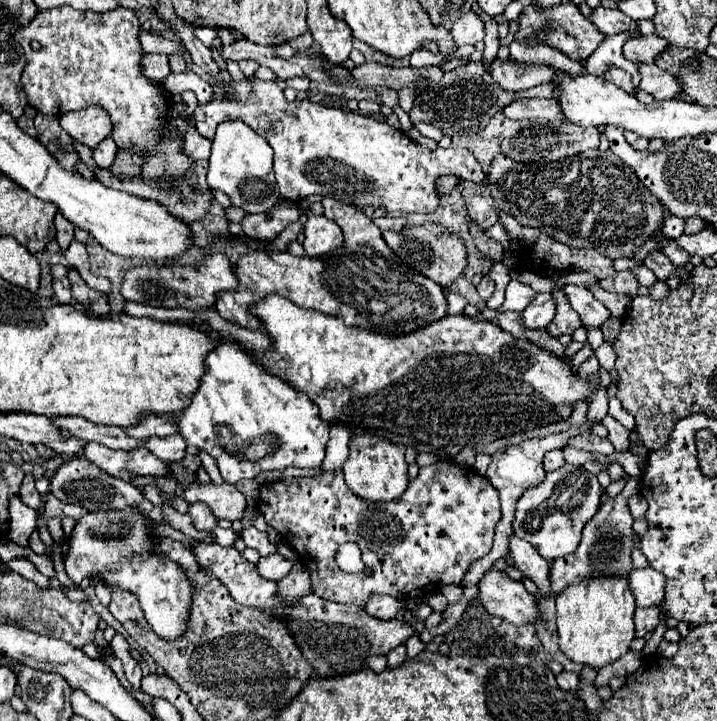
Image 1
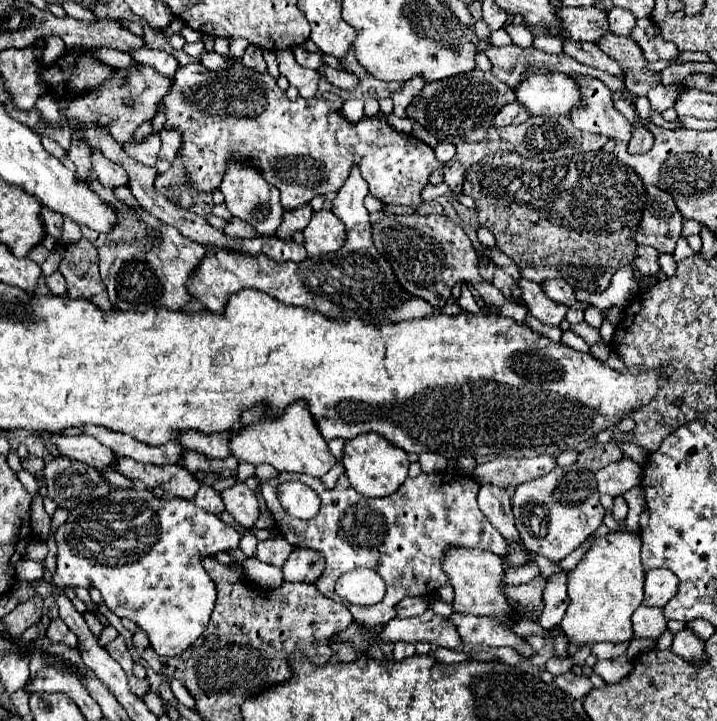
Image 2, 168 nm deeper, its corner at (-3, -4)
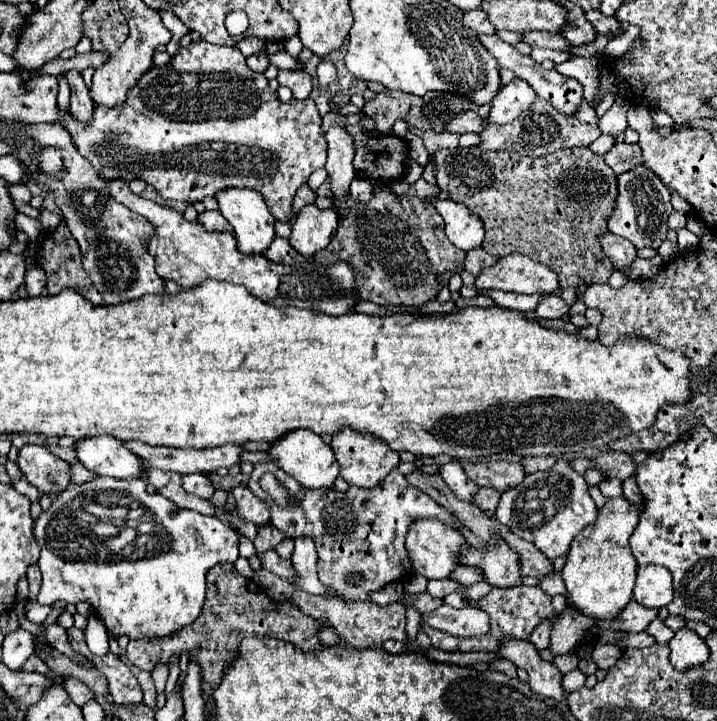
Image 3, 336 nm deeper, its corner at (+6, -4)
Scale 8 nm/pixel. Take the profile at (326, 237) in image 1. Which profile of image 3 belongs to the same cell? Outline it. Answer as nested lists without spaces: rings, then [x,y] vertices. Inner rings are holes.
[[[314,204],[302,208],[292,224],[290,244],[296,252],[310,258],[324,250],[338,228],[338,214],[330,210],[320,210]]]

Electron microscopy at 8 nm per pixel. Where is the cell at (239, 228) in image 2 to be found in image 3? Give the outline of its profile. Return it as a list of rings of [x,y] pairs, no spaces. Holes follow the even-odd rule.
[[[206,210],[206,212],[198,214],[198,222],[208,232],[232,232],[232,226],[226,222],[226,218],[218,210]]]

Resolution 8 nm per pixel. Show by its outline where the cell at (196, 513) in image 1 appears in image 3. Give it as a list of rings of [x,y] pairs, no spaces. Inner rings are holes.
[[[188,474],[188,476],[182,476],[182,486],[186,492],[190,494],[196,494],[200,498],[206,498],[210,500],[212,494],[214,494],[214,486],[210,482],[210,478],[206,474]]]

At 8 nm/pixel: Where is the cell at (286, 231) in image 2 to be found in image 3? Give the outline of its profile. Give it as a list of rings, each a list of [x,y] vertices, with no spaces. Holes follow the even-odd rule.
[[[302,184],[302,186],[298,188],[296,196],[294,196],[294,214],[296,214],[300,208],[304,208],[306,204],[314,204],[314,200],[316,200],[316,192],[310,190],[308,184]]]

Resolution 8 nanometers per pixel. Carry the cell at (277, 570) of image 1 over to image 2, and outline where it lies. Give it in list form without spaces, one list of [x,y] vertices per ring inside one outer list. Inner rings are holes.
[[[295,548],[283,564],[283,578],[291,582],[315,582],[321,576],[323,558],[313,550]]]

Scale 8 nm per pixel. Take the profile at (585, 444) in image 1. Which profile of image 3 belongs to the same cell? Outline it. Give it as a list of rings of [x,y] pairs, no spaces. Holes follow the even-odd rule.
[[[614,450],[600,452],[592,460],[604,476],[616,476],[620,480],[626,480],[626,478],[634,476],[636,468],[638,468],[632,454],[626,454],[626,452],[614,452]]]

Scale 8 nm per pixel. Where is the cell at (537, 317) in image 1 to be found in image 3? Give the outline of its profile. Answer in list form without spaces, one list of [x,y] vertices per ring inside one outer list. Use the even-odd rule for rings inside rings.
[[[546,294],[540,298],[540,302],[536,306],[536,316],[544,318],[544,320],[554,320],[554,318],[566,316],[568,310],[570,310],[570,306],[560,298],[560,294]]]

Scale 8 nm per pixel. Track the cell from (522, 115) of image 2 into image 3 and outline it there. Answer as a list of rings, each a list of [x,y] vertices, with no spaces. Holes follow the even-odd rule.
[[[466,110],[456,114],[448,124],[446,124],[446,132],[450,134],[464,134],[464,132],[480,132],[482,130],[482,120],[476,112]]]

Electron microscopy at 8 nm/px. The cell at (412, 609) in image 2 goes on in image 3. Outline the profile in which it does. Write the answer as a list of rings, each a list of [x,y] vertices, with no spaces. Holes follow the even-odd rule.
[[[424,592],[424,594],[418,594],[418,596],[406,596],[406,600],[404,600],[404,604],[416,604],[416,608],[418,608],[418,612],[420,614],[424,614],[424,612],[432,612],[432,610],[436,610],[436,608],[440,608],[442,606],[442,600],[440,598],[432,598],[428,592]]]

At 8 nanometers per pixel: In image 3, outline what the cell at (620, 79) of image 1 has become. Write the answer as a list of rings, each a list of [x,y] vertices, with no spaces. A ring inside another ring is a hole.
[[[524,32],[522,42],[530,44],[532,48],[552,48],[552,50],[562,50],[568,52],[570,44],[562,36],[556,36],[554,32]]]

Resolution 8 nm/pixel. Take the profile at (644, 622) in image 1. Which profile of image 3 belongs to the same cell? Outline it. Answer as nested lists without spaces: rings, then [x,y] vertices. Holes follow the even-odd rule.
[[[630,600],[616,620],[598,620],[596,624],[602,630],[622,630],[622,632],[642,632],[654,618],[658,610],[644,608],[636,600]]]

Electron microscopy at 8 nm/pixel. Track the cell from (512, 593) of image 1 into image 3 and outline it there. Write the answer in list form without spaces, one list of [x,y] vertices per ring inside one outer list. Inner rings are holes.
[[[414,520],[406,536],[406,548],[412,560],[412,568],[416,568],[416,574],[426,578],[448,578],[458,564],[456,558],[458,558],[458,552],[462,550],[460,548],[462,544],[466,544],[464,536],[454,528],[440,524],[440,520]]]

